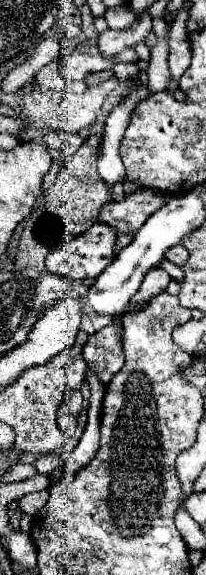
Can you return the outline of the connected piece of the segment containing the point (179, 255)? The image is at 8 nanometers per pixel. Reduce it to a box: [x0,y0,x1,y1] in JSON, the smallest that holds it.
[165,245,187,267]

